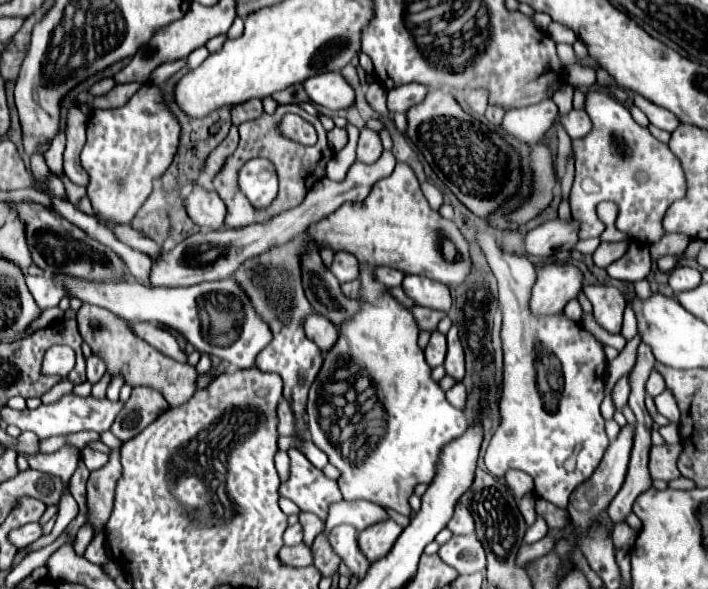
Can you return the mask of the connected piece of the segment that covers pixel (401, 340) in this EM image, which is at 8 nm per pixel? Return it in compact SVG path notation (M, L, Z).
M364 268L362 280L362 310L340 328L336 346L324 354L324 366L310 388L308 396L308 430L312 442L328 456L330 464L340 470L338 488L344 500L368 500L382 508L392 508L410 516L408 498L416 484L432 482L440 448L460 434L468 422L462 410L448 404L444 390L430 378L430 366L424 352L418 348L418 326L412 314L398 304L386 286L374 280L372 268Z

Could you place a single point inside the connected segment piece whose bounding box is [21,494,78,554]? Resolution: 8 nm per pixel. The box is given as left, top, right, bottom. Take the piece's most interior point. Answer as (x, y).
(68, 508)

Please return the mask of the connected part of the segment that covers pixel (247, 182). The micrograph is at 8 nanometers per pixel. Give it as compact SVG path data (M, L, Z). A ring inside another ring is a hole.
M252 158L240 168L240 190L254 208L268 208L278 194L276 168L266 158Z

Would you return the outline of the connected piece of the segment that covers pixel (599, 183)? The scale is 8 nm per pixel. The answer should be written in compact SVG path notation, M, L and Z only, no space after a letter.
M588 90L584 112L592 120L592 130L581 139L572 140L575 176L570 192L572 216L582 222L580 238L598 238L604 222L596 214L596 206L604 200L618 206L616 228L638 242L650 244L664 236L662 218L668 206L686 194L684 172L668 144L656 140L648 128L634 122L628 108L602 90Z

